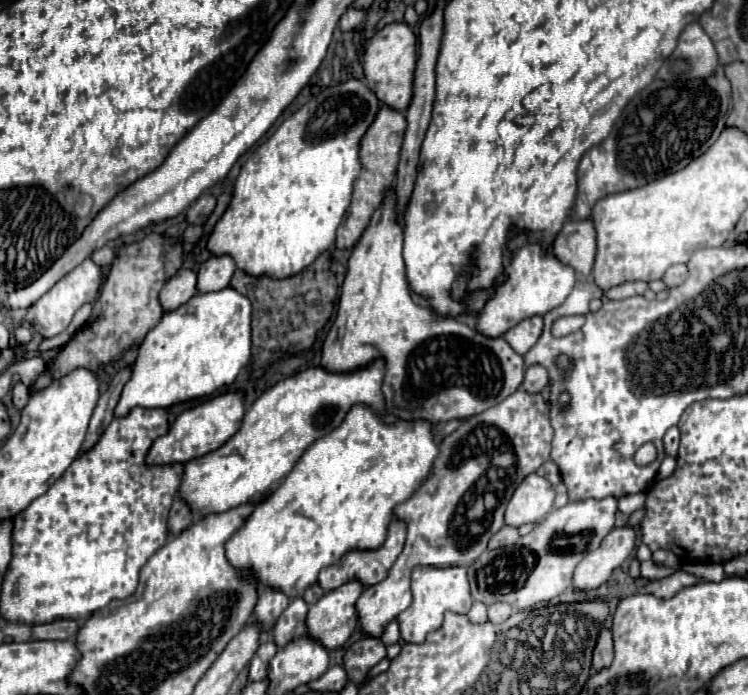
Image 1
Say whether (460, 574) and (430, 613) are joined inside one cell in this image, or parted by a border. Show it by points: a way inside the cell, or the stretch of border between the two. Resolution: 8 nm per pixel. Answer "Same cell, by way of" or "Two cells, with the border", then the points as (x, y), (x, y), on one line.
Same cell, by way of (450, 600), (432, 600)

